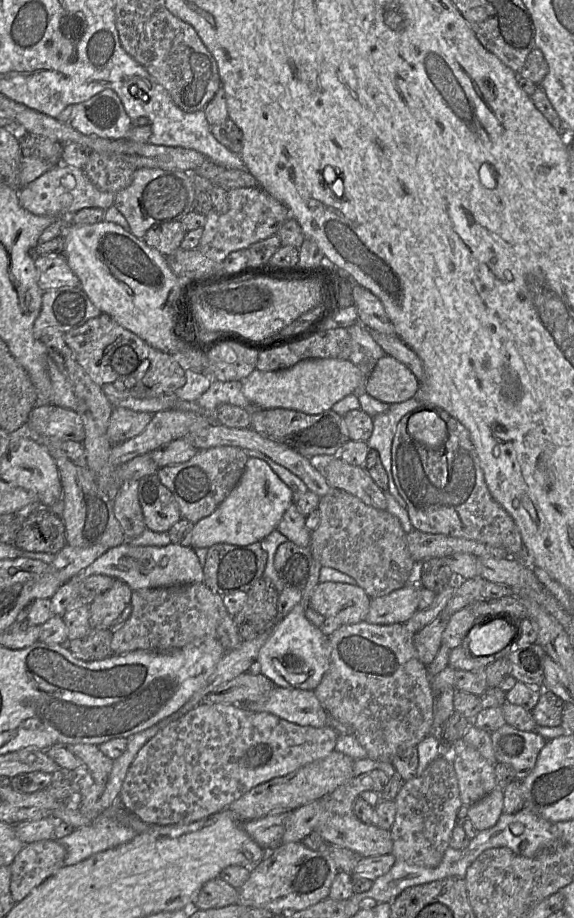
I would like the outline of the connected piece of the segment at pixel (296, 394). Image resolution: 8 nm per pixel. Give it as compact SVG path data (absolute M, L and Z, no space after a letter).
M308 359L285 370L255 369L242 381L244 396L258 409L283 408L317 415L360 388L364 389L365 373L350 360Z

